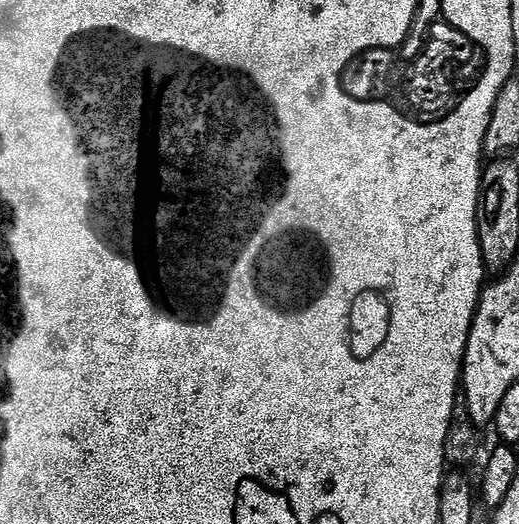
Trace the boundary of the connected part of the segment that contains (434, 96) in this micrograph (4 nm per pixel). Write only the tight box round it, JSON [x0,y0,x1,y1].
[337,25,486,129]

